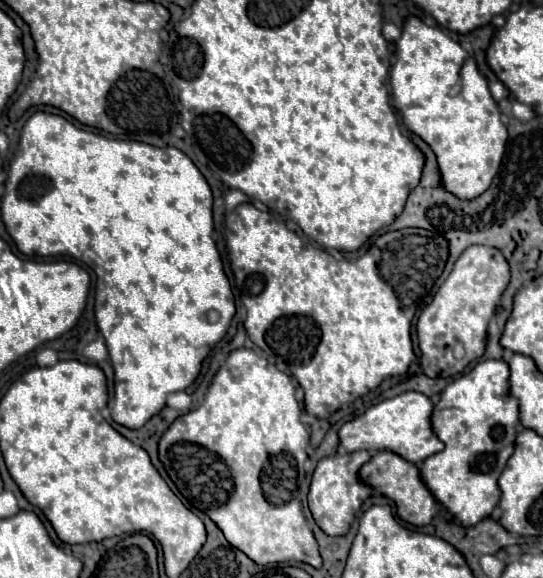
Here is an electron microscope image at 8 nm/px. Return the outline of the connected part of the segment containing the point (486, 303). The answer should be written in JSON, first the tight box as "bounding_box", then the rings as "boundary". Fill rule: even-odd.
{"bounding_box":[417,246,509,378],"boundary":[[[469,246],[455,262],[451,274],[447,280],[439,286],[433,300],[423,308],[417,320],[417,340],[421,350],[421,368],[423,374],[429,378],[451,378],[461,374],[473,360],[481,358],[485,352],[485,340],[487,340],[487,324],[491,316],[495,314],[497,302],[509,282],[509,264],[505,262],[503,254],[489,246]],[[455,346],[463,350],[463,356],[455,356]]]}

